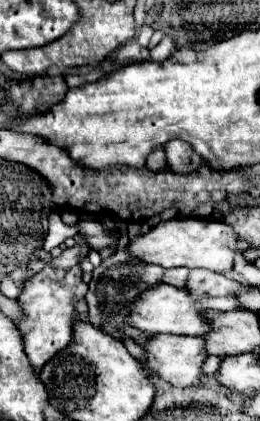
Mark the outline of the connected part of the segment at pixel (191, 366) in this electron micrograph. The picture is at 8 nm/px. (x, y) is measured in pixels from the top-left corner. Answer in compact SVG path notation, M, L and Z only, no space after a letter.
M147 336L143 344L145 362L143 368L147 368L153 376L159 376L161 380L173 384L173 386L197 386L201 382L201 364L207 358L205 354L205 342L201 336Z

